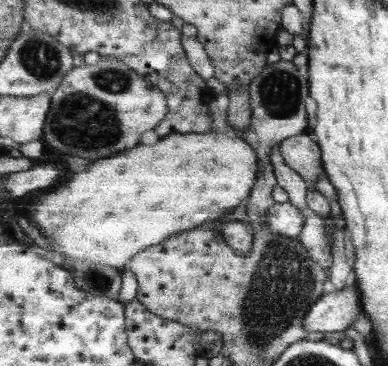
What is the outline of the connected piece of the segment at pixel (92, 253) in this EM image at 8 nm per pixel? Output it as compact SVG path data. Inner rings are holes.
M215 130L205 134L176 133L161 138L153 146L139 144L123 154L93 161L86 171L73 174L66 185L56 185L46 195L32 196L26 212L50 240L54 252L59 252L65 261L72 258L76 262L104 264L119 270L150 246L205 222L217 221L229 210L246 205L259 174L257 151L237 134L230 131L217 134Z

